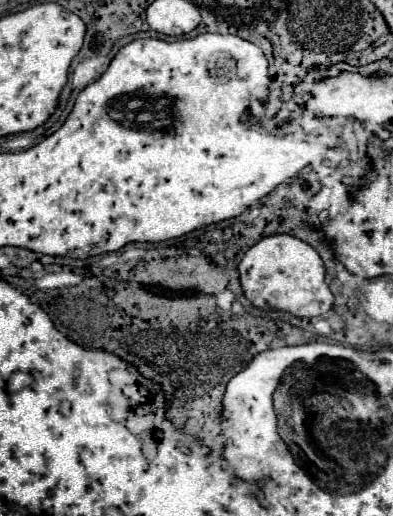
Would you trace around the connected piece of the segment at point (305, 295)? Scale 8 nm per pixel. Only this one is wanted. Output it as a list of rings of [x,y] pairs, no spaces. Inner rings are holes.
[[[289,234],[265,236],[253,244],[237,266],[245,298],[265,312],[281,310],[293,316],[323,316],[333,306],[333,294],[325,284],[325,266],[319,254],[305,242]]]

